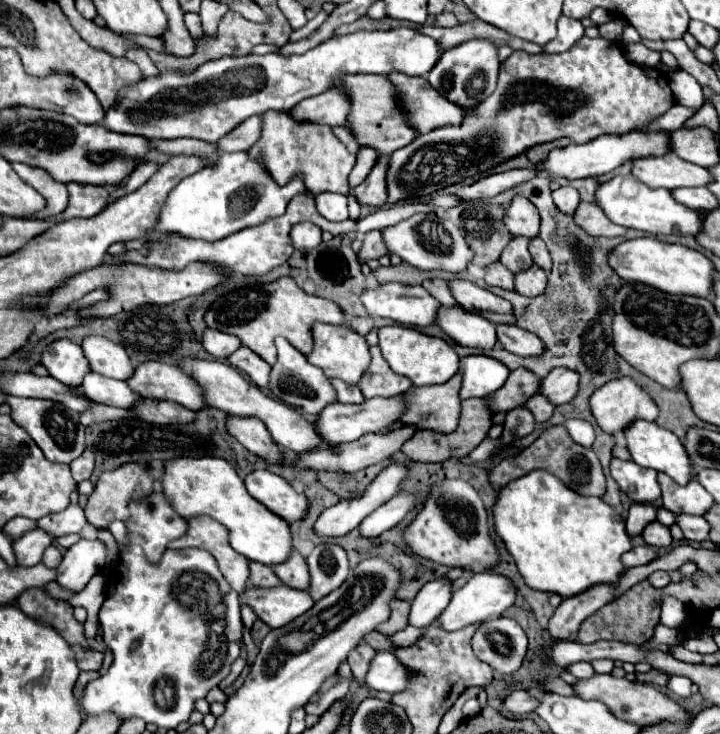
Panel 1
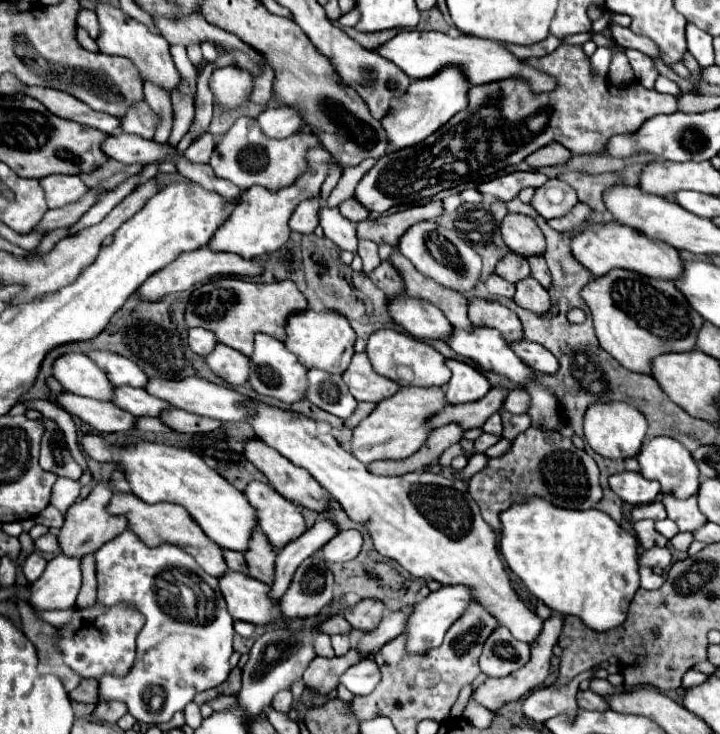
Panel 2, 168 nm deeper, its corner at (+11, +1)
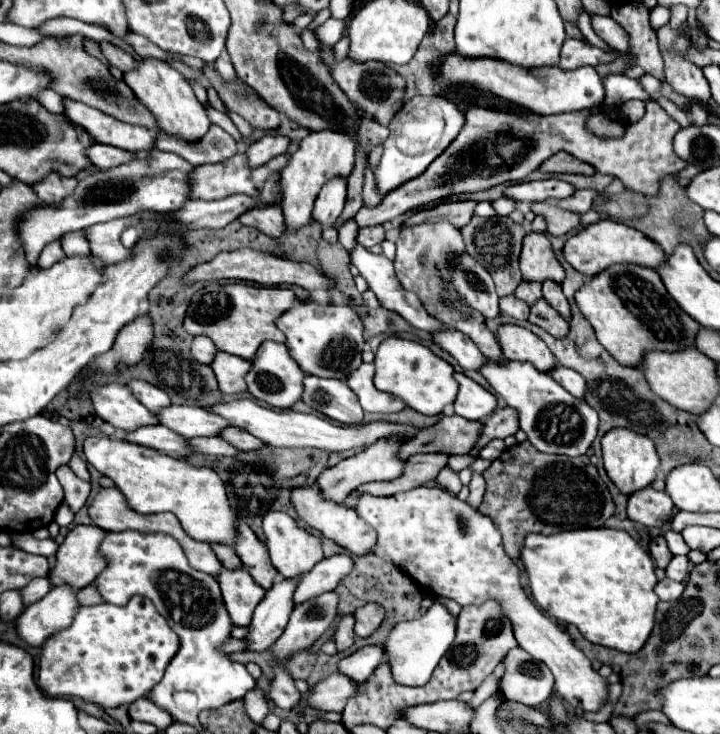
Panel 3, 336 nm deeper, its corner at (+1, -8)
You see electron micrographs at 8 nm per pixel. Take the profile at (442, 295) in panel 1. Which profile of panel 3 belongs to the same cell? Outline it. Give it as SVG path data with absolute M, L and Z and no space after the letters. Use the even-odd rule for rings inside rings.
M425 222L417 226L403 226L397 238L395 274L405 290L415 290L415 294L419 296L427 312L431 312L435 318L445 322L449 328L455 328L467 334L479 346L479 350L483 350L483 354L487 354L487 358L491 358L493 362L507 362L495 334L487 330L483 314L467 306L463 298L459 298L459 294L451 288L451 284L445 282L439 274L441 272L439 266L445 268L445 262L455 262L455 256L459 254L459 250L461 254L465 252L463 236L459 228L455 228L449 222ZM423 258L425 258L425 264L423 264Z

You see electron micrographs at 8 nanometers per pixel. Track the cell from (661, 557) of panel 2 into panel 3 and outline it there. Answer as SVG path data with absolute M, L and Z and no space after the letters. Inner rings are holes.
M673 556L673 560L669 562L665 572L671 580L677 580L677 582L687 580L687 576L689 576L689 558L687 556Z

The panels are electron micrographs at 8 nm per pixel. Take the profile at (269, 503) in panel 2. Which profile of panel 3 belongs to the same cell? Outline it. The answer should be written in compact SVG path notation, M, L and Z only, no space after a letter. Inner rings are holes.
M277 510L267 512L263 518L263 532L267 536L267 548L269 548L271 562L283 578L297 578L303 572L309 572L317 562L323 560L321 538L315 538L307 530L299 528L297 522L285 512L277 512Z

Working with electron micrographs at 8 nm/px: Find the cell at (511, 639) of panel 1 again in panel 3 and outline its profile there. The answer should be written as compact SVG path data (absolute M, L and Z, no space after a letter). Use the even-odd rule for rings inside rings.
M519 646L505 656L505 674L501 678L501 692L507 700L527 706L539 706L553 694L551 670L523 652Z

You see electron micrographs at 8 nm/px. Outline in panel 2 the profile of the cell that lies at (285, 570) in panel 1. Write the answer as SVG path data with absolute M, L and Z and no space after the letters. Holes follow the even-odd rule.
M257 529L251 537L249 549L245 553L247 565L249 565L249 575L271 585L275 579L275 559L277 559L277 551L275 547L269 543L267 535Z

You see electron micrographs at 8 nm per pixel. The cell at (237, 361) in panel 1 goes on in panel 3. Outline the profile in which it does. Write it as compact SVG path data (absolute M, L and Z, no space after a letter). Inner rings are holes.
M219 352L211 364L219 388L223 394L237 394L237 392L247 392L247 384L245 384L245 374L251 368L249 360L243 360L239 356L227 354L227 352Z

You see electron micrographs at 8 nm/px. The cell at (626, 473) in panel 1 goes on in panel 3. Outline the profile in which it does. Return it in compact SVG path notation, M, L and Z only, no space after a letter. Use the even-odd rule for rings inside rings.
M653 488L639 490L629 496L627 514L629 520L639 522L647 528L661 528L673 516L673 500L665 492L657 492Z

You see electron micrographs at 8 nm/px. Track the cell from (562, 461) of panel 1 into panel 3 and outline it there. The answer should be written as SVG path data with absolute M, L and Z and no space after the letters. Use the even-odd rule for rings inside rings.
M527 440L503 450L483 472L483 478L487 490L479 512L493 520L503 536L505 552L513 560L519 560L525 536L531 532L557 534L563 530L601 528L615 512L609 490L589 456L563 458L557 454L543 454Z

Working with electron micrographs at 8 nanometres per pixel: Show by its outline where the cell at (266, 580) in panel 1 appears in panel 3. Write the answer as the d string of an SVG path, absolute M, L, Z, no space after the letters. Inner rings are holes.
M211 544L215 556L219 558L219 562L223 564L223 568L241 568L241 562L239 562L239 556L235 554L235 550L227 544Z

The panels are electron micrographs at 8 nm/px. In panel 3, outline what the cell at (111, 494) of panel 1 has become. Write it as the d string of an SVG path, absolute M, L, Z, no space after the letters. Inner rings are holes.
M75 526L57 550L57 564L49 574L51 586L69 584L75 590L81 590L93 584L107 564L99 558L103 534L105 532L97 526Z

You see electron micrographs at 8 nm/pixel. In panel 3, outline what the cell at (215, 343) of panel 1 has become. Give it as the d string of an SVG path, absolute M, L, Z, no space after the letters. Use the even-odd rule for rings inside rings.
M197 336L193 340L193 346L191 346L191 354L193 358L199 362L199 364L211 364L215 354L217 354L217 348L215 344L207 338L207 336Z

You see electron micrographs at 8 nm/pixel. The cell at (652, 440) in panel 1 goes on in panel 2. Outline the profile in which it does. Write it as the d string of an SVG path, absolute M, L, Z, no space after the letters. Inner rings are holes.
M659 435L653 439L645 439L639 453L637 453L637 461L641 467L641 475L645 479L655 479L661 483L661 491L675 495L675 497L691 497L697 493L697 485L699 485L699 469L691 457L691 453L675 439Z

